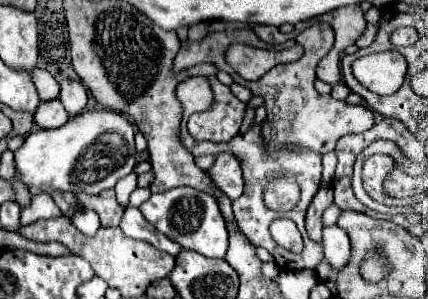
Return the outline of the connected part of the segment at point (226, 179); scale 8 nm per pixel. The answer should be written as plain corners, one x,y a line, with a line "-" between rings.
223,152
215,158
215,164
209,170
211,180
219,186
231,200
237,200
243,194
243,174
241,164
231,152

